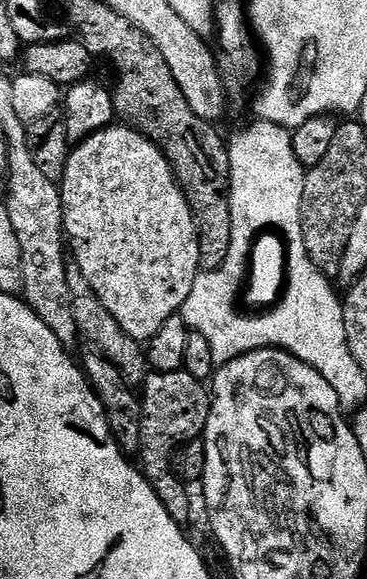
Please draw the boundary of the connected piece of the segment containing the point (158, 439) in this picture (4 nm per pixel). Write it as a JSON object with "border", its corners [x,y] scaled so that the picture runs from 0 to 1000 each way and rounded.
{"border":[[[501,637],[463,644],[409,642],[379,672],[384,696],[384,774],[379,808],[395,826],[436,834],[450,808],[471,796],[471,781],[540,760],[556,750],[569,722],[575,679],[561,660]]]}

